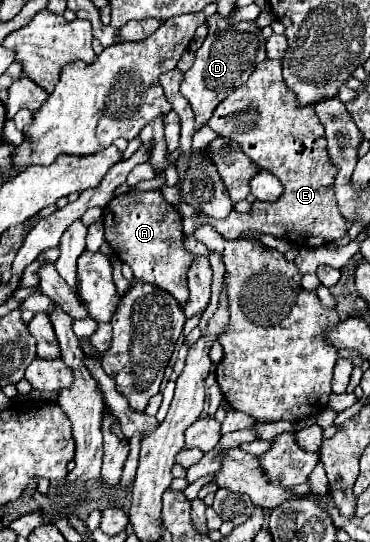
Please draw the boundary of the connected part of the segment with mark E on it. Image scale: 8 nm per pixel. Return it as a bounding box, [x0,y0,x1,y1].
[205,60,345,248]

